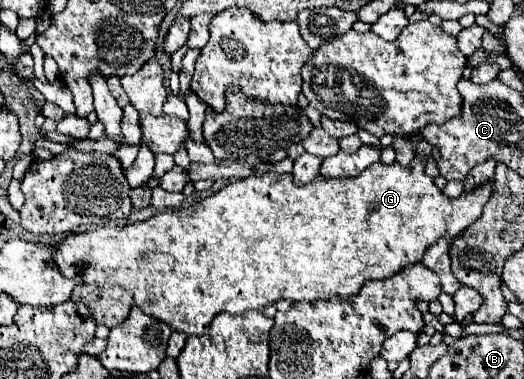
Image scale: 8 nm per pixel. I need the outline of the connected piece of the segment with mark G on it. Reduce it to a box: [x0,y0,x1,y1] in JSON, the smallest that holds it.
[54,154,494,334]

